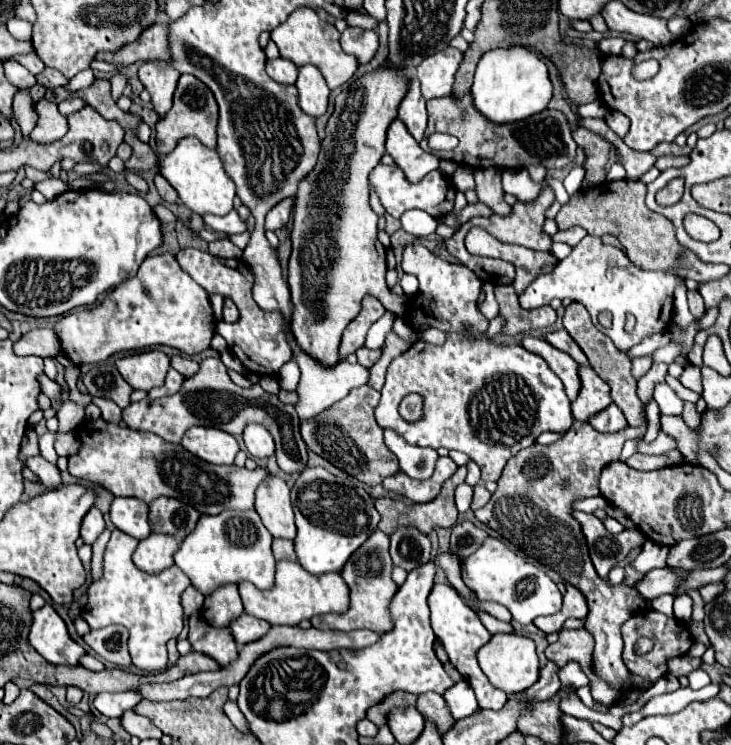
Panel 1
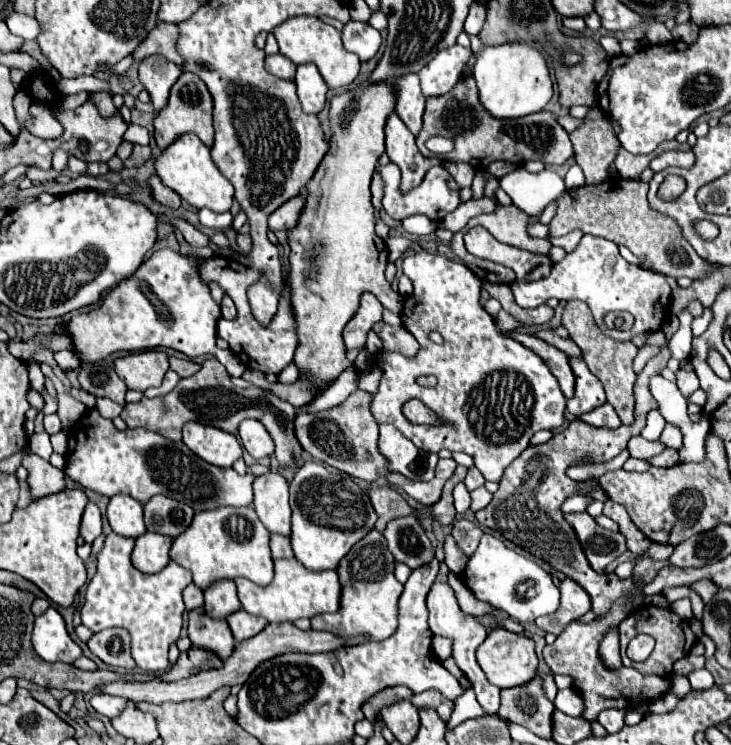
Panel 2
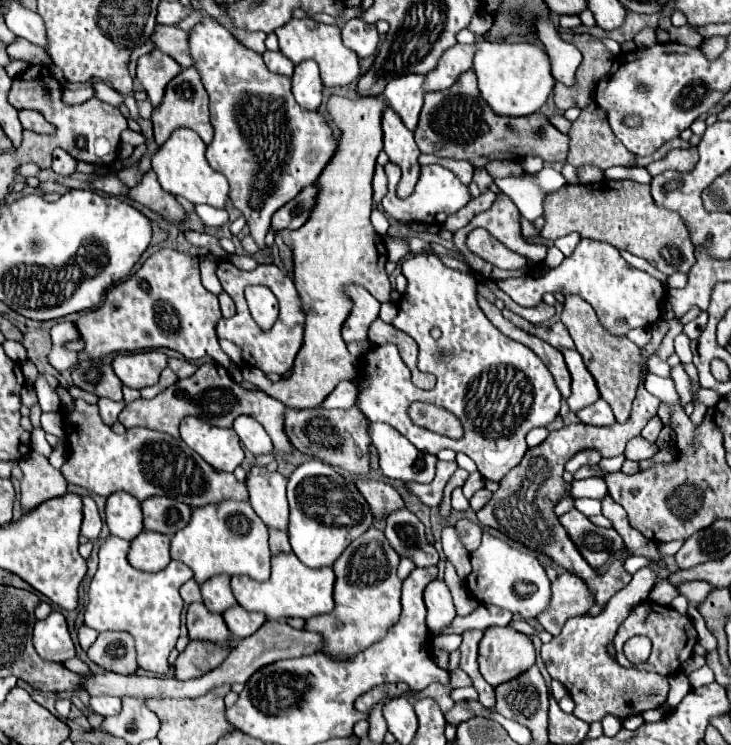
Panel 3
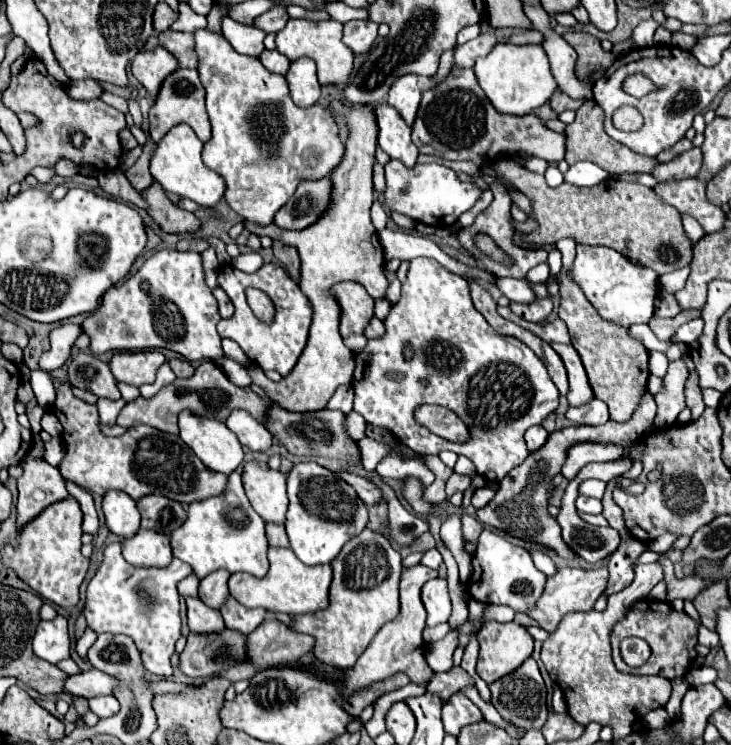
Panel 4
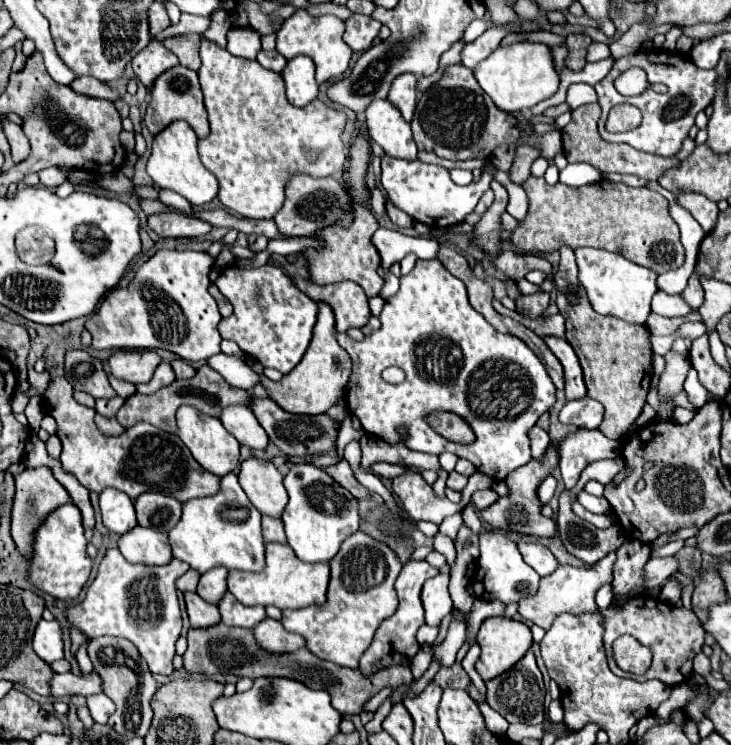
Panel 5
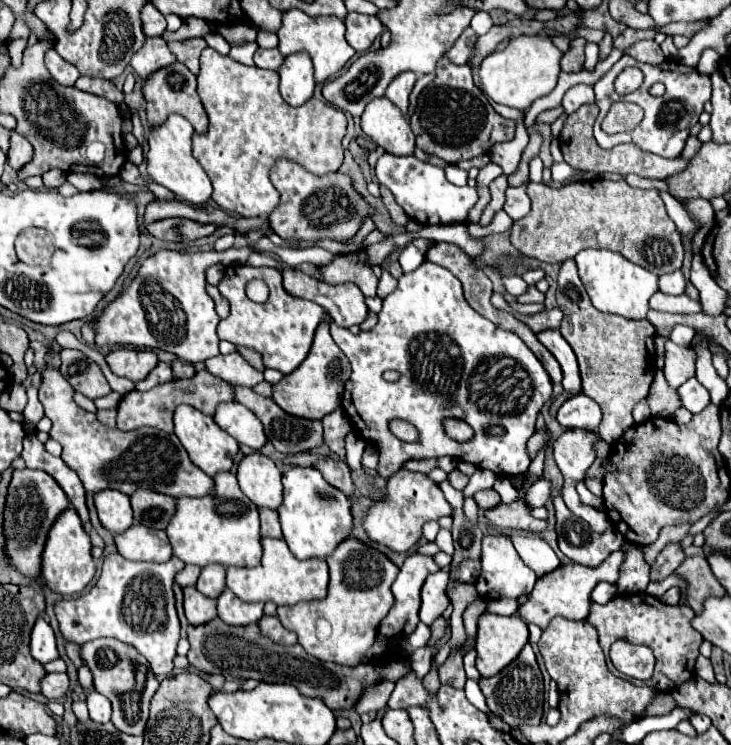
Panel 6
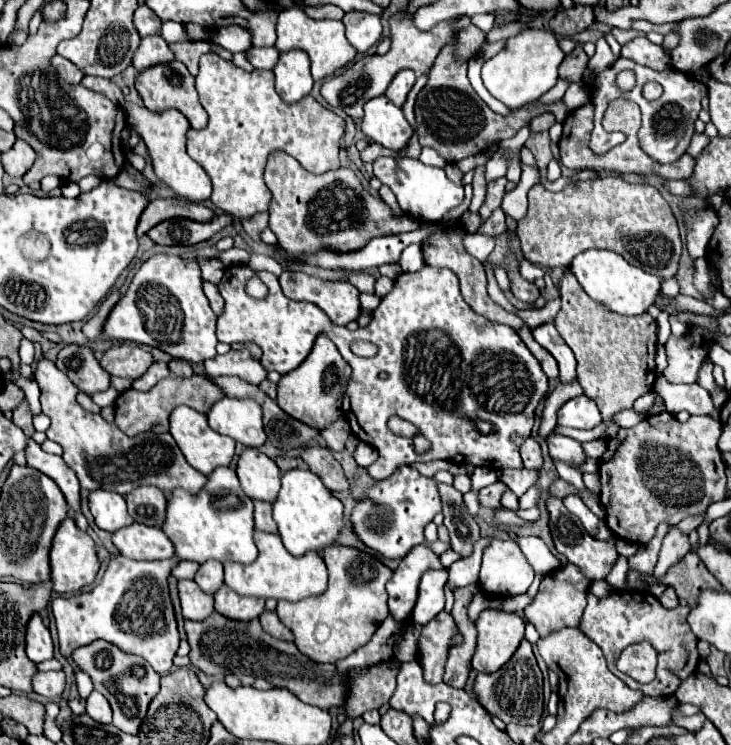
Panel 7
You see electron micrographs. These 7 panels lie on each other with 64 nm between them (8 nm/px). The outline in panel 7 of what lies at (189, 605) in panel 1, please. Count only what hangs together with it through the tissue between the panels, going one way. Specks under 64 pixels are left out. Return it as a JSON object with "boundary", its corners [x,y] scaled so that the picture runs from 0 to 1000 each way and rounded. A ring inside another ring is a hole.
{"boundary":[[[246,752],[246,757],[241,760],[241,765],[235,765],[235,773],[241,779],[263,779],[268,773],[268,768],[271,768],[271,757]]]}

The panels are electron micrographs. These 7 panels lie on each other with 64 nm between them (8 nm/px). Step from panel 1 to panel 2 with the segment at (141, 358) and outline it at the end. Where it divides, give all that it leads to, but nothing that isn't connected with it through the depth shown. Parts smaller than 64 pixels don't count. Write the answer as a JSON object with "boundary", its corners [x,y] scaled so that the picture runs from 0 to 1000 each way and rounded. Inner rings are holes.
{"boundary":[[[200,470],[161,481],[156,494],[178,523],[197,526],[222,515],[224,502],[230,499],[230,478],[219,470]]]}

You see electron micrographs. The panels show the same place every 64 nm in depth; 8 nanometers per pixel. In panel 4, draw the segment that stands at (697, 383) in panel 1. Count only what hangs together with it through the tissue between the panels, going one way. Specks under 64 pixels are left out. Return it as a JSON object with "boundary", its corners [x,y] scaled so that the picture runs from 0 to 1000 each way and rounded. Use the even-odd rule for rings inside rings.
{"boundary":[[[933,483],[917,486],[914,502],[908,505],[908,523],[897,529],[897,542],[900,542],[900,556],[895,561],[895,572],[903,574],[917,574],[930,550],[938,548],[938,532],[936,532],[936,515],[941,507],[941,494]]]}

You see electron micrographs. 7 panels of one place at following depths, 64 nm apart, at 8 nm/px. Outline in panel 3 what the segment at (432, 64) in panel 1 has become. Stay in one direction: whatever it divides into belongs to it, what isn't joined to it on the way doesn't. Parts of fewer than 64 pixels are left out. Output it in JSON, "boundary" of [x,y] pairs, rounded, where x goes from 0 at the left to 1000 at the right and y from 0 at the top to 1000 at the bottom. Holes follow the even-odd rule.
{"boundary":[[[624,59],[613,64],[602,75],[596,91],[580,99],[580,123],[599,123],[616,118],[627,107],[627,99],[646,91],[646,81],[648,81],[648,59],[640,62]]]}

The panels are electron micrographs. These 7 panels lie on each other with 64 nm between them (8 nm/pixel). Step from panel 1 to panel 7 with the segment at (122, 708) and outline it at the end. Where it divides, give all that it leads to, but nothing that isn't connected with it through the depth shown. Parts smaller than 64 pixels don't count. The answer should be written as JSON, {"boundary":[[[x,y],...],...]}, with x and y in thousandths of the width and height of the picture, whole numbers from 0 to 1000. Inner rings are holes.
{"boundary":[[[131,926],[120,934],[120,948],[118,948],[118,958],[126,964],[126,966],[131,966],[131,969],[137,969],[137,972],[150,972],[153,969],[153,953],[150,953],[150,945],[148,945],[148,940],[140,934],[140,932],[134,932]]]}

